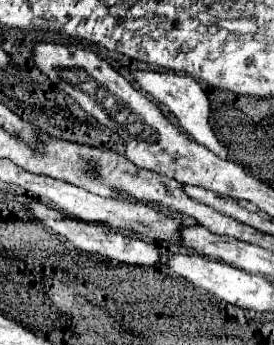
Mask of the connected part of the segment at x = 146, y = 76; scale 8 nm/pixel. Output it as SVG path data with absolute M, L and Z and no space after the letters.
M132 70L130 72L132 78L138 82L138 86L148 92L154 100L158 100L160 104L164 104L182 124L182 128L204 148L208 148L210 152L214 152L220 158L226 158L226 148L218 142L218 138L214 136L212 128L210 128L210 104L208 98L204 94L204 90L200 88L200 84L190 78L190 76L178 76L174 72L152 72L152 70Z

